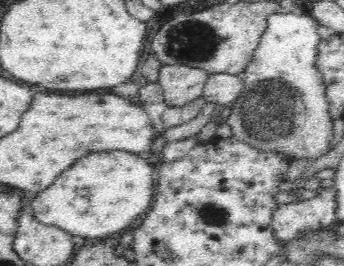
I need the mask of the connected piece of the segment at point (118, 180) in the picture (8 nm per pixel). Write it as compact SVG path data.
M109 150L91 152L67 168L33 202L37 221L59 227L79 238L113 236L146 214L153 202L153 168L135 152Z

